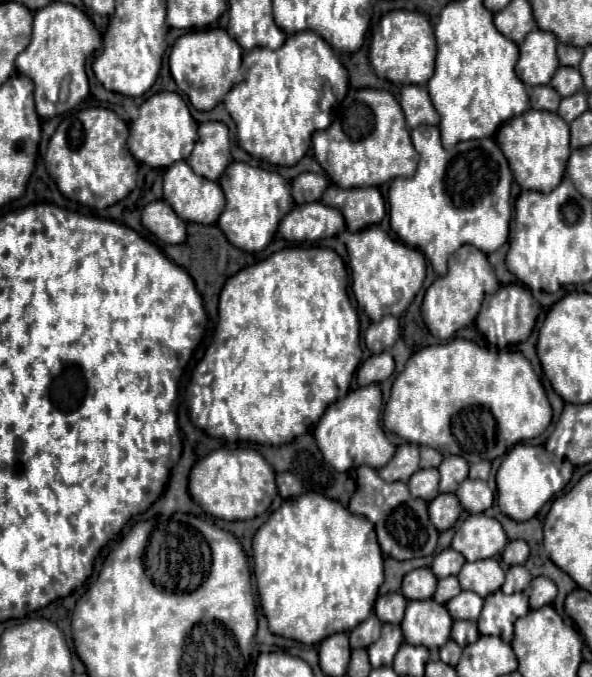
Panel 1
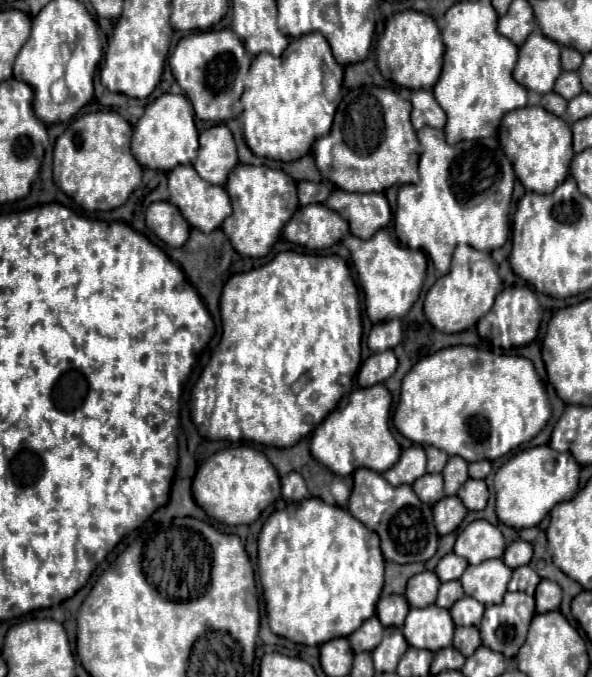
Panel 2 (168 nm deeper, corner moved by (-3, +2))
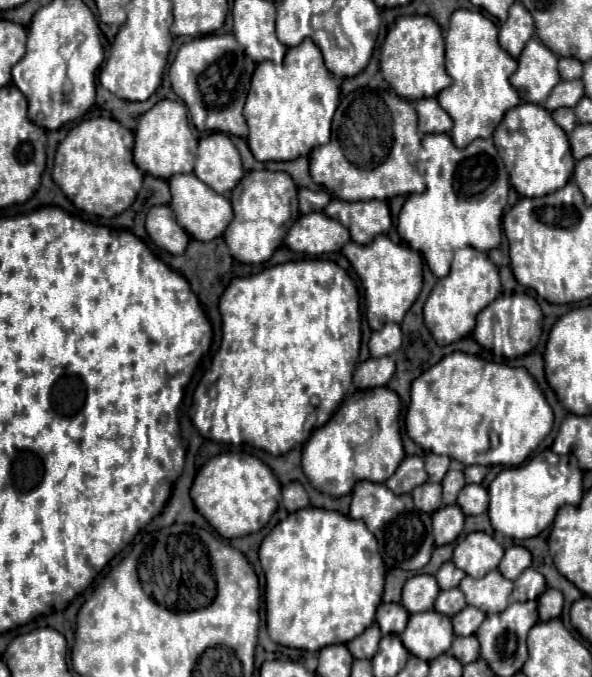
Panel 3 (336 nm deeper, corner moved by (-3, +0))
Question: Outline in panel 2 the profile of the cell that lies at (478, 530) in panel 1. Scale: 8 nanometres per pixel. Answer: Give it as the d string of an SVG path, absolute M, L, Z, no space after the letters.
M474 520L458 534L454 554L466 558L472 566L476 566L484 560L502 558L504 548L504 536L496 526L492 526L486 520Z

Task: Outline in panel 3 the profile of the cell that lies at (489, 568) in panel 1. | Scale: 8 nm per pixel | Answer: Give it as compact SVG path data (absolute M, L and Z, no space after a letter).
M492 570L484 578L466 576L460 582L460 590L470 606L476 606L486 614L496 614L510 602L508 598L512 592L512 580L506 580L498 570Z

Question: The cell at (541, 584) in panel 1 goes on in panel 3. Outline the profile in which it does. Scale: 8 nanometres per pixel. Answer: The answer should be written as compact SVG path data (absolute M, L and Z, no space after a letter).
M554 588L544 590L544 594L540 594L538 598L538 612L540 612L540 620L558 618L562 612L562 592Z

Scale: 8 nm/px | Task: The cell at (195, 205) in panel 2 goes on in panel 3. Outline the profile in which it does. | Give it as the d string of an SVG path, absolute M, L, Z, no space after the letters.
M176 174L168 180L170 184L170 192L172 192L172 210L176 214L176 220L180 222L180 226L184 226L184 230L188 230L188 234L196 240L212 240L216 236L222 236L228 222L232 220L232 206L230 206L230 198L216 194L210 186L206 186L204 182L200 182L200 178L196 178L194 174Z

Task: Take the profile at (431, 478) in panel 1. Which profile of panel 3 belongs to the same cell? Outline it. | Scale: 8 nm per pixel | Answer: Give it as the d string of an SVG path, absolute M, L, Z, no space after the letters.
M426 482L424 486L412 490L412 498L420 510L430 514L442 506L442 486L434 482Z

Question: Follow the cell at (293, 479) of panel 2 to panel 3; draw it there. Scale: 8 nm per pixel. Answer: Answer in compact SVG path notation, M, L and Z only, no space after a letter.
M290 482L290 484L286 484L286 486L282 488L282 502L284 502L284 506L286 506L288 512L296 512L296 510L300 510L300 508L310 506L308 494L306 494L306 490L302 488L300 482Z

